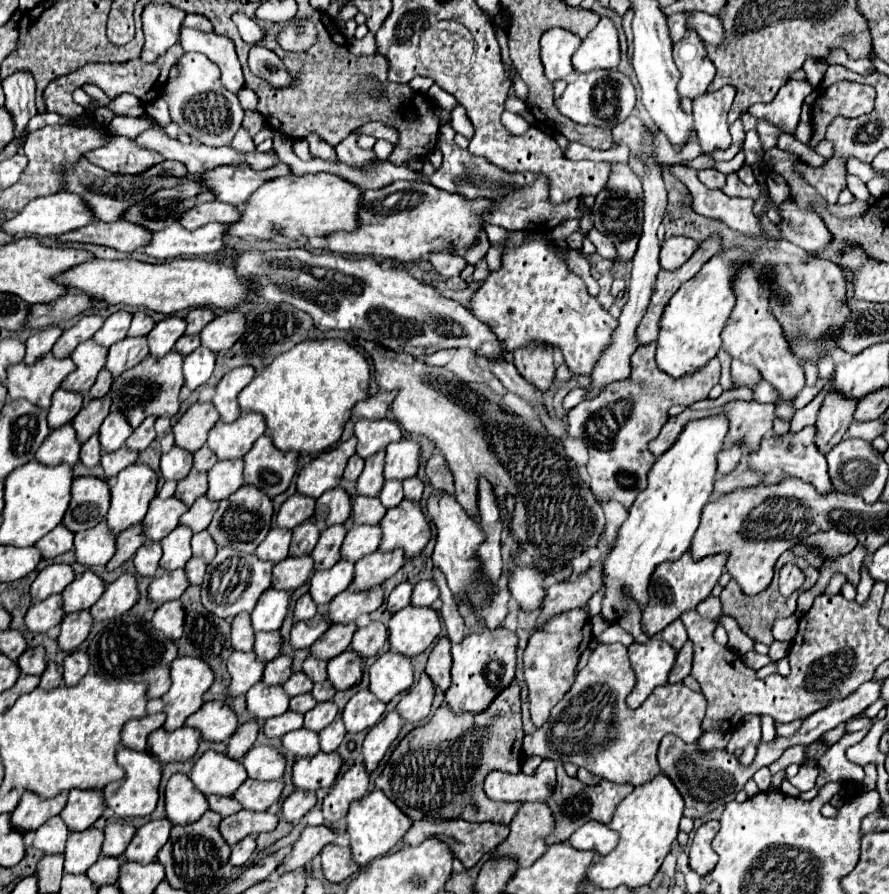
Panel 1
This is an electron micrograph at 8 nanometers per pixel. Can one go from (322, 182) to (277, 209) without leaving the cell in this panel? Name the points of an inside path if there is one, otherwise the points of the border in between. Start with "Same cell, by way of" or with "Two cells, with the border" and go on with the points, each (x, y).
Same cell, by way of (299, 193)

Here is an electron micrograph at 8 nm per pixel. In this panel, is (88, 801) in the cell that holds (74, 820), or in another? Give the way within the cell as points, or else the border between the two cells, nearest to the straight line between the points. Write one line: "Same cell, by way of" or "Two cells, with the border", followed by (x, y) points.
Same cell, by way of (85, 812)

